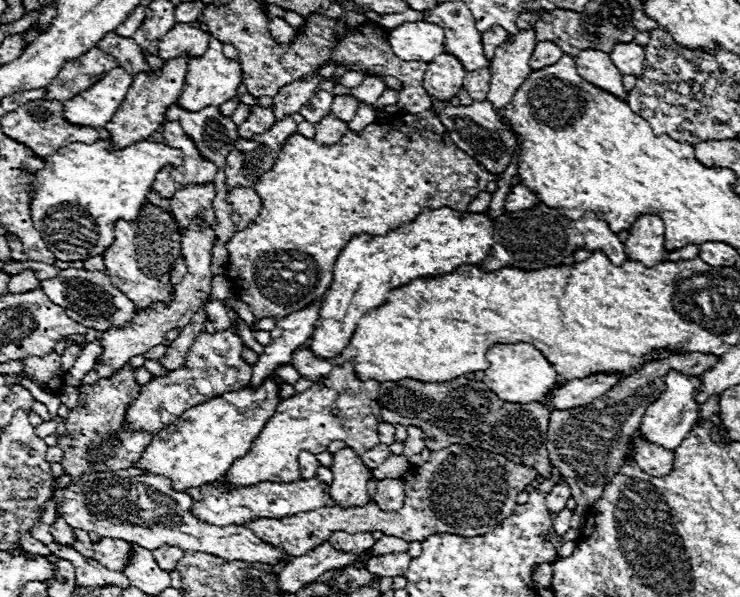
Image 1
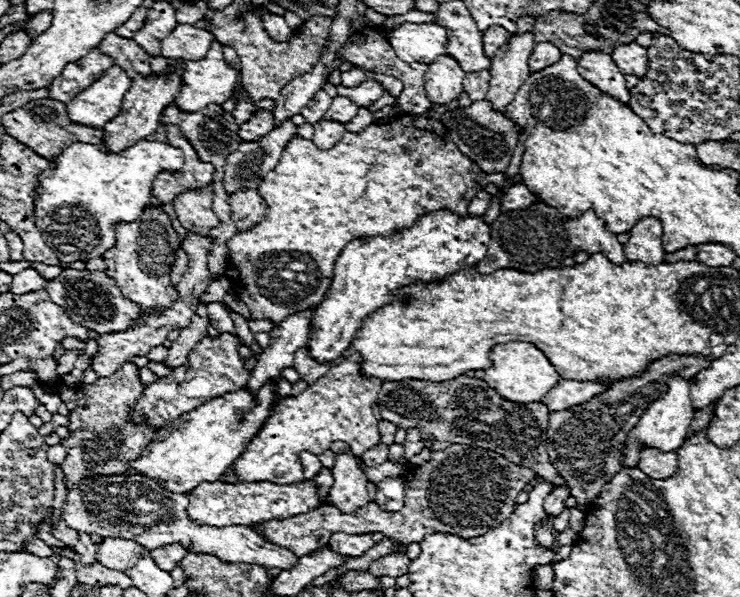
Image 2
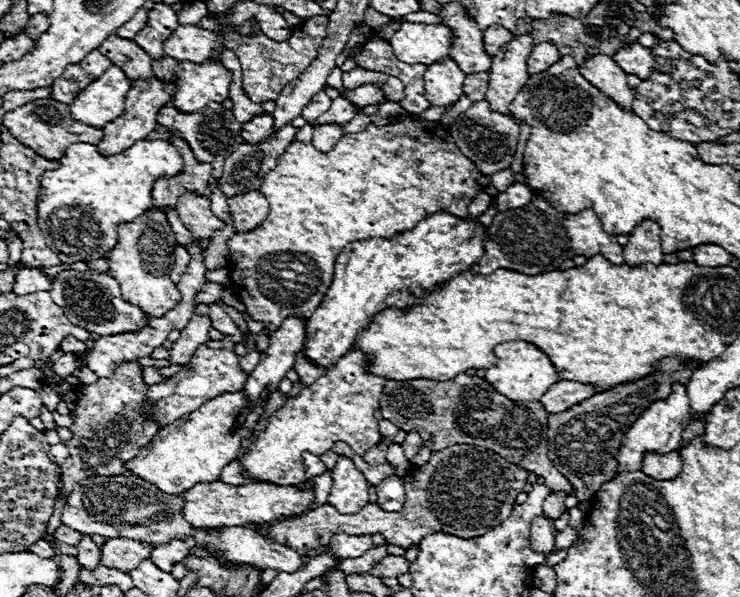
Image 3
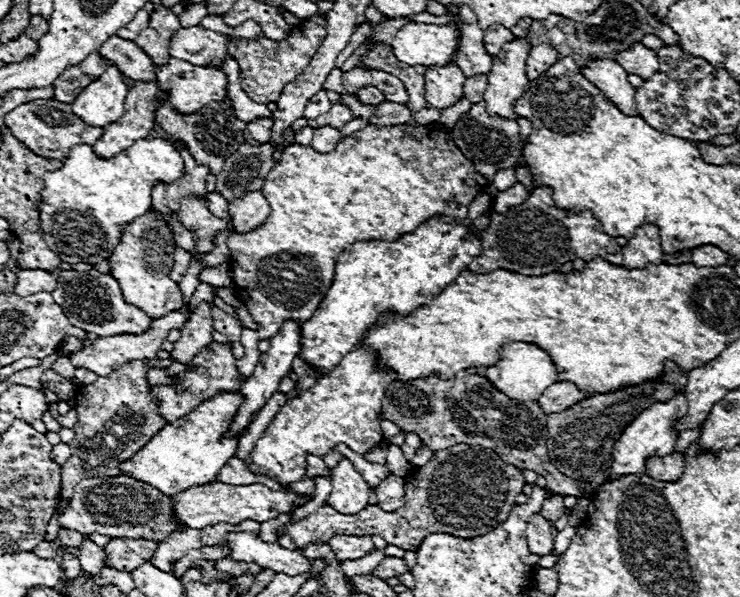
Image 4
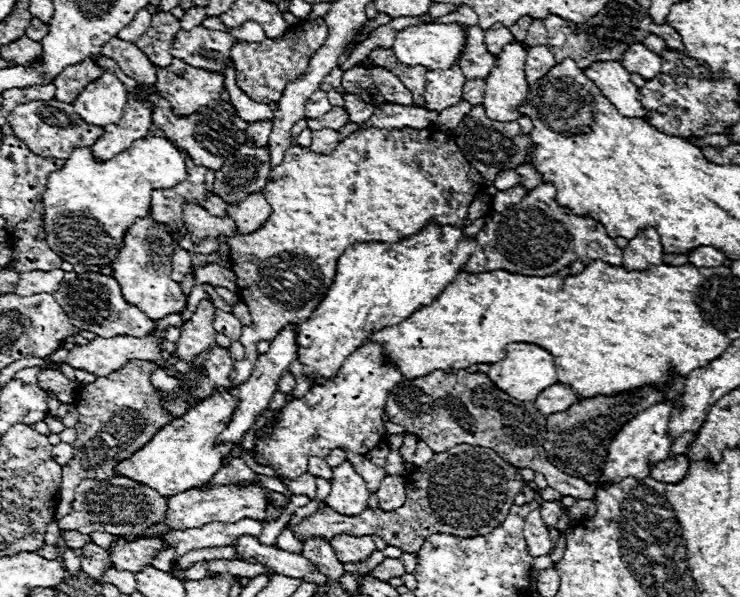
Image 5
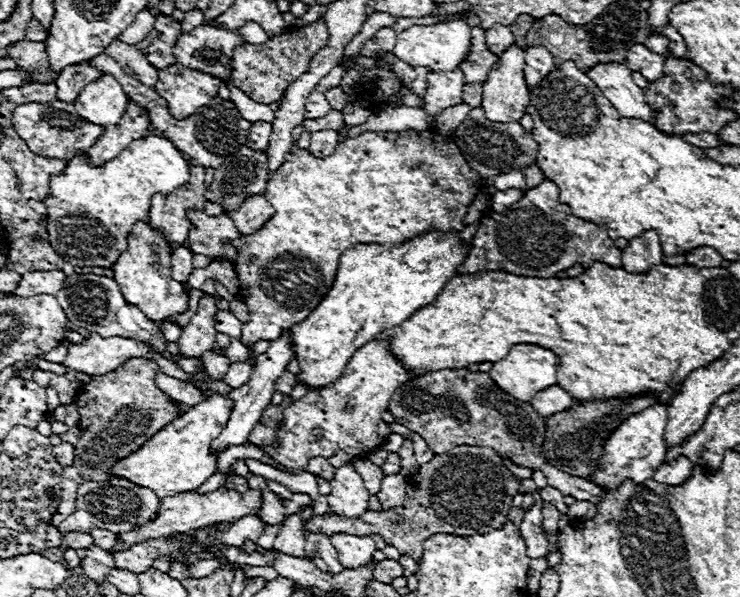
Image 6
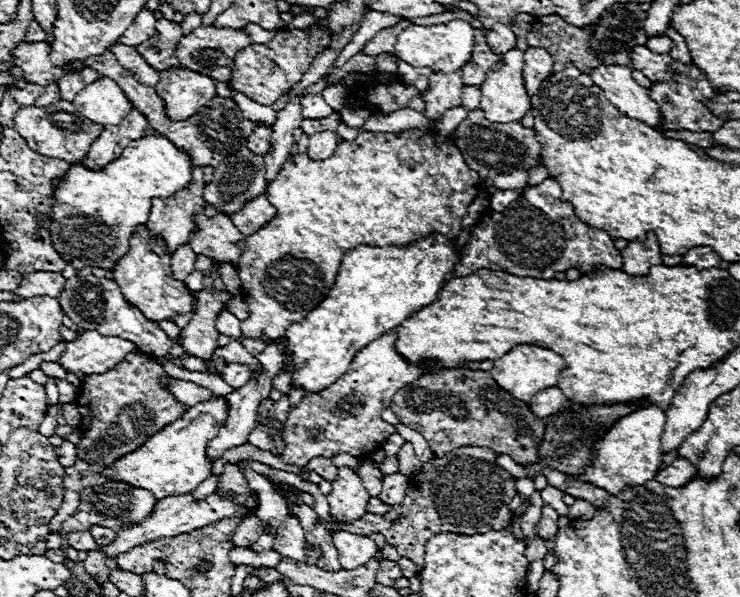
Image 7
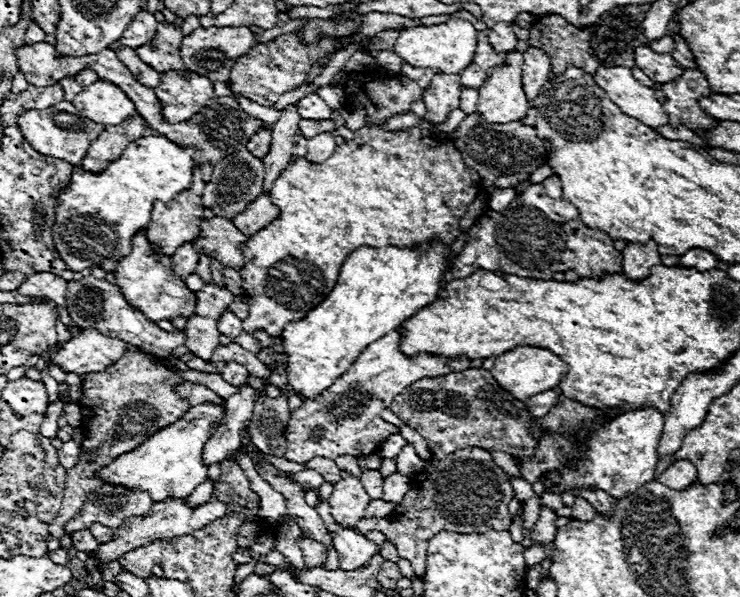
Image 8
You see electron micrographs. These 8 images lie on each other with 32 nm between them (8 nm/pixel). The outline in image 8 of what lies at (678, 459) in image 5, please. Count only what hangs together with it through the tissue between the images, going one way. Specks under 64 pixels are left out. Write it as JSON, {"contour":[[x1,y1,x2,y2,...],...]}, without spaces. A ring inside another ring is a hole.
{"contour":[[676,460,672,466,668,466,656,480,668,488,674,490,684,490,686,486,692,484,692,480,696,480,698,472,696,466,688,460]]}

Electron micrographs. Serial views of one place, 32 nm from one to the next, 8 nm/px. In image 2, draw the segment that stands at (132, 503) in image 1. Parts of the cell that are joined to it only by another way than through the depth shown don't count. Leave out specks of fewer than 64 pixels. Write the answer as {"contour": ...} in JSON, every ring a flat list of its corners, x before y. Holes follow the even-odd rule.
{"contour":[[100,476,96,480,82,480,78,484,74,484,68,494,66,494,66,504,62,508,62,520,74,528,74,530,82,530,86,534,98,534,102,538,112,538,112,536,120,536,124,540,136,540,138,544,142,544,148,550,166,546,166,544,180,544,184,548,188,548,190,552,206,552,206,554,214,554,218,558,222,558,224,562,248,562,248,564,262,564,268,568,290,568,294,566,294,562,298,560,298,556,294,556,290,550,280,548,276,544,266,542,262,536,256,536,256,532,248,526,206,526,206,524,196,524,194,520,188,518,188,508,190,500,186,494,176,496,174,492,164,492,164,488,160,486,158,480,148,480,146,476]]}

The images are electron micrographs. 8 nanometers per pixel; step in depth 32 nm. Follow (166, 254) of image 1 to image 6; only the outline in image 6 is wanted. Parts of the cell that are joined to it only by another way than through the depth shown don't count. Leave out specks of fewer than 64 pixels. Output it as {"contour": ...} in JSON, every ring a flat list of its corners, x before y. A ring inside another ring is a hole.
{"contour":[[140,220,140,224,134,224,132,232,128,234,128,248,112,266,114,280,120,284,124,298,130,304,136,304,154,322,182,314,188,308,188,294,184,292,182,284,170,276,170,254,172,248,168,238,160,230,152,228,148,220]]}

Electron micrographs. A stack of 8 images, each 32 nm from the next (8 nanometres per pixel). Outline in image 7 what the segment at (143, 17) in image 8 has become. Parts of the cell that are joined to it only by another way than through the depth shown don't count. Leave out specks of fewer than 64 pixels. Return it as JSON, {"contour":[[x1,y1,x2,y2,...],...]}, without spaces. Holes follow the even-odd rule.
{"contour":[[148,10,138,12,136,20,124,30,124,36,120,36,120,42,128,44,128,46,142,44,144,40,148,40,152,36,154,24,156,24,156,18,152,16,152,12,148,12]]}

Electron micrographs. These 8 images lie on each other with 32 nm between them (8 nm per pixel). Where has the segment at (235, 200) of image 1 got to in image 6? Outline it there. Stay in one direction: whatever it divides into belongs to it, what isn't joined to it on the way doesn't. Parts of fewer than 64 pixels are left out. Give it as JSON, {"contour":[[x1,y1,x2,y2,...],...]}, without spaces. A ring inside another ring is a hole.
{"contour":[[264,194,250,196,242,202,238,210,228,212,228,216,234,220,240,234,254,234,270,220,272,214,274,214,274,208,268,204]]}

